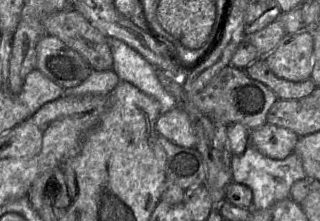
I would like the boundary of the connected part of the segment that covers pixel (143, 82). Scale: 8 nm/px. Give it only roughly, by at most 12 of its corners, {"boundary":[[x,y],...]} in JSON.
{"boundary":[[108,38],[113,69],[160,103],[164,114],[177,101],[155,67],[116,38]]}

